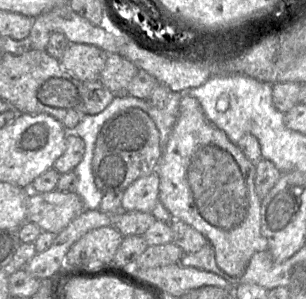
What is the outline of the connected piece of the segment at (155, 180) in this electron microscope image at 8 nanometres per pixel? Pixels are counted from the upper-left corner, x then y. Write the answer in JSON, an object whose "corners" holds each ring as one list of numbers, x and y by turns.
{"corners":[[156,172,131,183,124,191,120,211,152,213,159,196,159,177]]}

